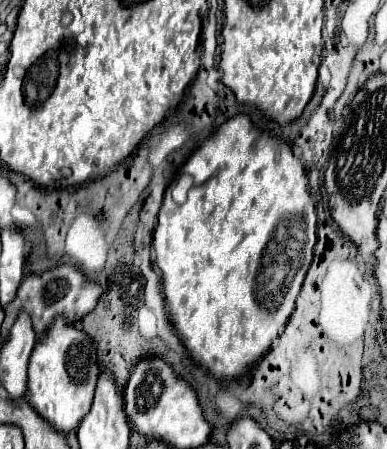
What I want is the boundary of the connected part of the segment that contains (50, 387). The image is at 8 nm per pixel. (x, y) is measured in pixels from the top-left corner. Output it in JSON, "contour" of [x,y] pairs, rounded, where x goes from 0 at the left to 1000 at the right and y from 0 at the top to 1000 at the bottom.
{"contour":[[[145,713],[119,748],[93,766],[72,815],[72,882],[78,904],[140,949],[150,962],[186,962],[238,904],[258,815],[248,775],[227,744],[196,726]]]}

